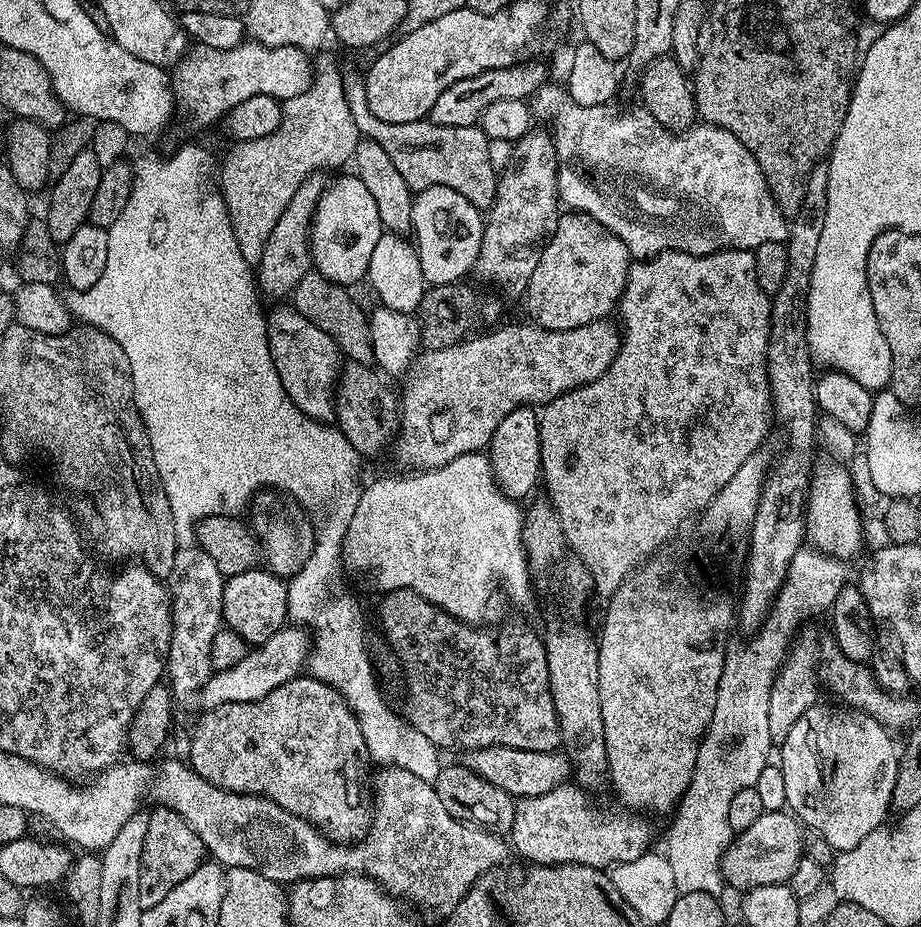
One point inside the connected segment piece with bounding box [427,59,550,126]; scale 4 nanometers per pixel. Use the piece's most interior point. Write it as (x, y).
(462, 104)

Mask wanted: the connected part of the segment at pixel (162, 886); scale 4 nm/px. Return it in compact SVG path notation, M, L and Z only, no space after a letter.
M159 809L159 814L150 815L150 830L146 830L146 838L143 840L142 867L139 870L138 898L141 908L147 910L162 902L171 890L190 876L205 861L206 851L204 843L194 832L189 829L187 823L180 819L173 811Z

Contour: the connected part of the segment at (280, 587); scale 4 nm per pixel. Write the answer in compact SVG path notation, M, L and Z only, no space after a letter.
M264 566L227 577L222 594L222 614L224 624L242 634L248 645L255 646L266 642L285 627L287 620L284 619L289 619L288 585Z

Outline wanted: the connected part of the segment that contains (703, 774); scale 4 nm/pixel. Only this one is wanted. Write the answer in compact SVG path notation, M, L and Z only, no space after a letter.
M802 546L794 558L790 558L790 570L780 586L780 593L772 604L763 623L755 629L754 635L741 648L729 647L724 654L724 669L718 678L718 698L714 706L714 718L710 722L704 739L700 742L698 758L694 766L692 781L680 803L674 809L671 817L672 826L668 830L668 849L666 855L670 868L674 873L675 886L679 893L710 893L719 895L723 886L720 862L724 851L734 839L730 822L730 802L734 802L734 794L743 788L759 785L760 775L768 764L768 755L773 755L774 733L770 730L770 690L772 682L790 647L797 635L800 620L807 616L816 616L819 612L827 613L833 607L839 592L849 583L849 566L843 559L828 556L811 546Z

